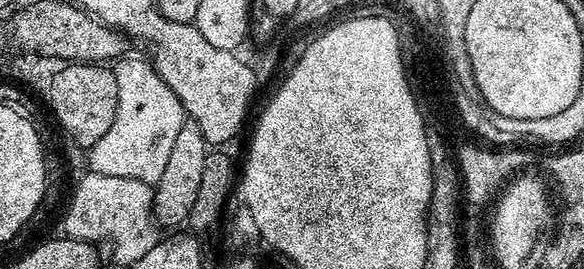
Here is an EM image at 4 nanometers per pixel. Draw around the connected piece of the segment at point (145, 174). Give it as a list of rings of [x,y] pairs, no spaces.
[[[129,58],[117,59],[113,67],[115,81],[119,85],[119,105],[115,109],[111,129],[107,129],[107,133],[103,133],[88,152],[89,171],[103,173],[107,177],[131,177],[156,185],[159,177],[163,177],[171,144],[187,121],[187,114],[179,97],[148,58]]]

